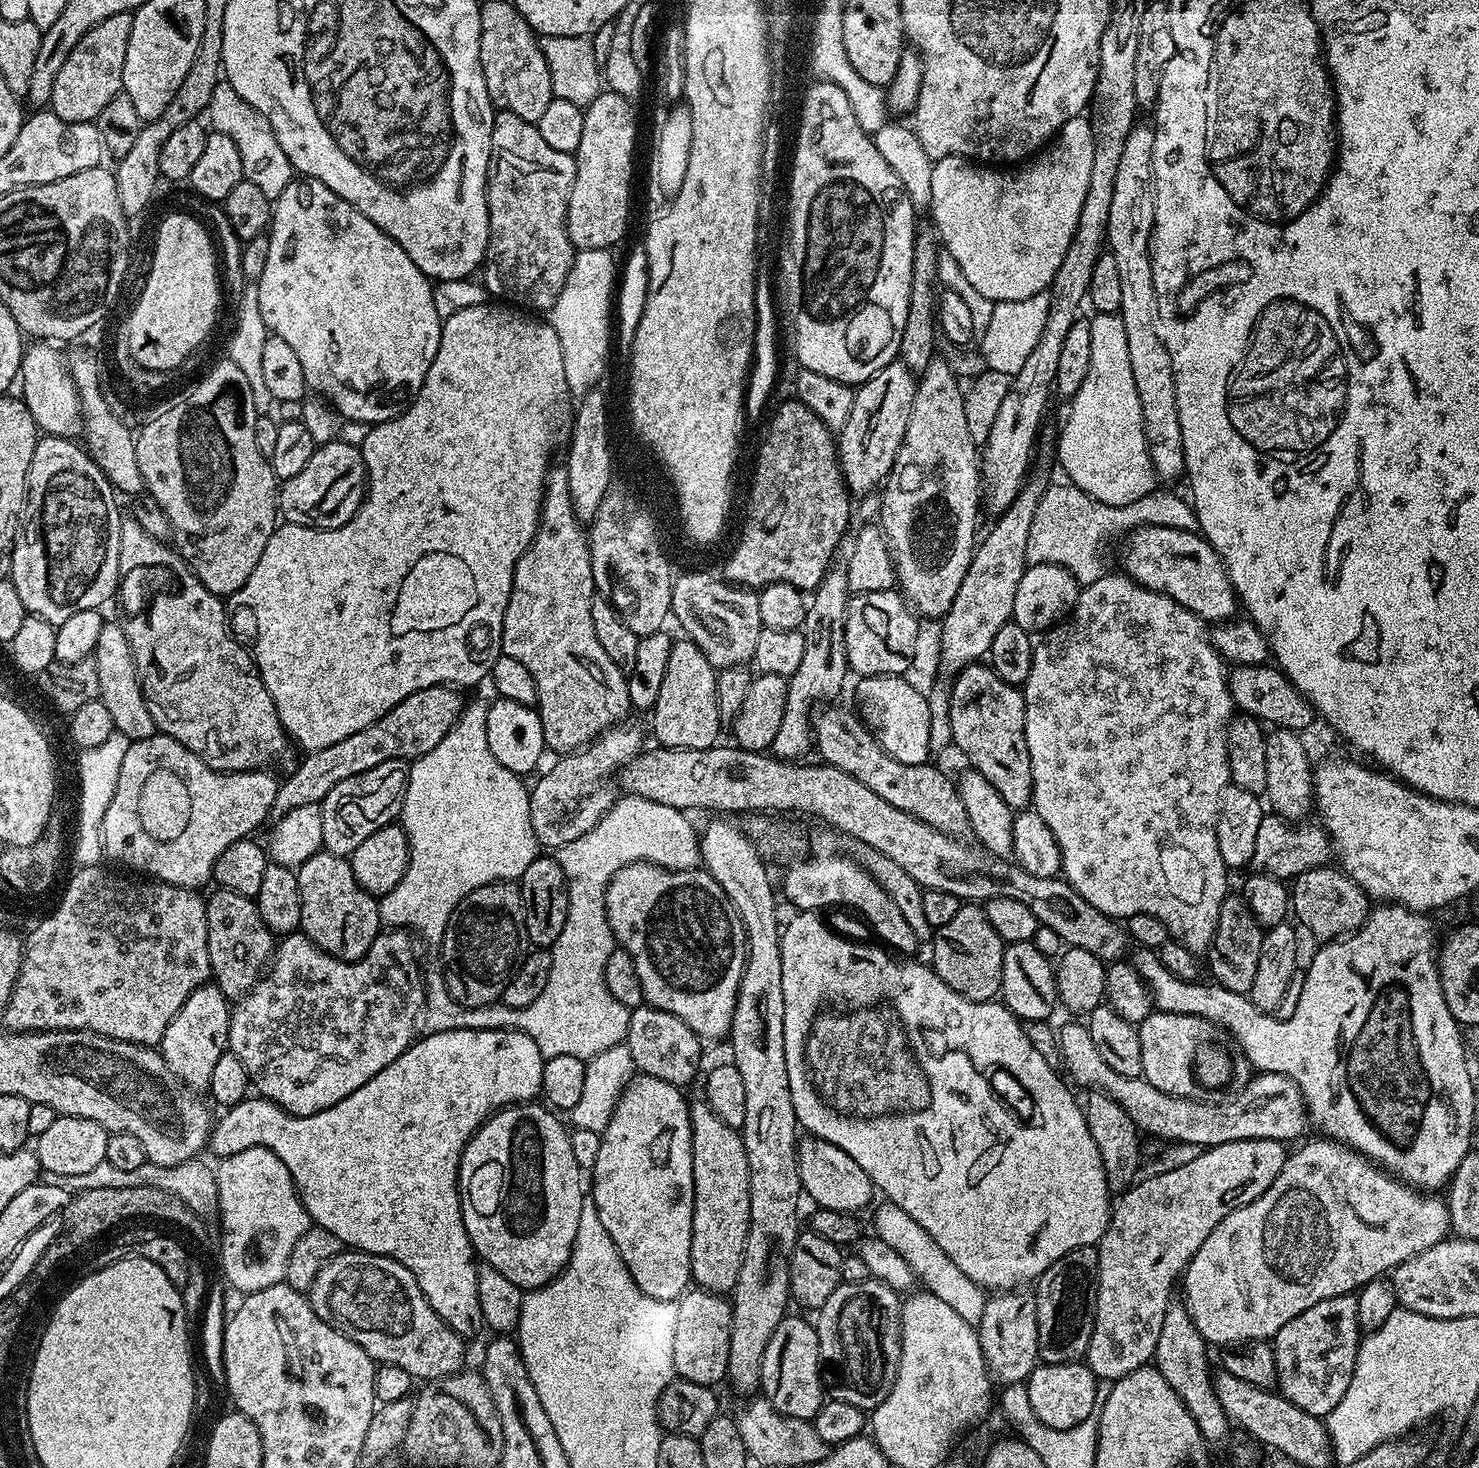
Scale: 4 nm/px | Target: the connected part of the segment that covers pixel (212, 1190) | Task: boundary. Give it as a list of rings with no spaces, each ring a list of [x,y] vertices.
[[[200,1158],[184,1160],[174,1167],[162,1167],[160,1164],[147,1160],[137,1169],[131,1171],[117,1169],[107,1160],[103,1160],[85,1174],[62,1175],[41,1169],[37,1181],[46,1184],[46,1186],[59,1187],[76,1194],[82,1193],[86,1189],[122,1189],[123,1187],[149,1186],[151,1189],[166,1190],[176,1197],[182,1198],[182,1202],[186,1202],[188,1208],[198,1217],[207,1218],[210,1215],[213,1217],[219,1211],[215,1171],[211,1165],[208,1167],[200,1161]]]

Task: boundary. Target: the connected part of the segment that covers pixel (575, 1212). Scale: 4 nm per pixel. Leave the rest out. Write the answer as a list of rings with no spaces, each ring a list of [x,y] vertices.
[[[540,1102],[501,1108],[481,1124],[460,1155],[460,1213],[473,1253],[483,1263],[506,1274],[506,1278],[522,1290],[541,1288],[563,1272],[576,1241],[578,1218],[586,1202],[585,1185],[584,1188],[580,1185],[582,1169],[570,1146],[569,1129],[566,1124],[564,1129],[563,1122],[555,1115],[559,1116]]]

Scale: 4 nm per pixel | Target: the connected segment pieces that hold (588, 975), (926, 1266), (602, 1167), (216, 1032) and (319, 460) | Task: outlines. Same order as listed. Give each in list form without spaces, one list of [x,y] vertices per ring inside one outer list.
[[[596,912],[596,920],[588,920],[588,924],[568,924],[568,928],[562,926],[562,934],[558,934],[555,944],[550,949],[552,953],[550,982],[546,982],[546,990],[542,990],[542,994],[538,994],[538,998],[534,998],[534,1002],[530,1002],[530,1006],[525,1008],[506,1008],[491,1004],[481,1008],[467,1008],[451,996],[444,977],[439,971],[425,971],[422,979],[426,989],[426,1016],[428,1012],[429,1029],[432,1032],[486,1030],[487,1028],[515,1030],[525,1032],[530,1038],[534,1038],[534,1046],[538,1046],[538,1050],[545,1058],[570,1054],[570,1058],[578,1058],[585,1062],[592,1060],[598,1054],[623,1044],[628,1039],[630,1009],[622,1006],[622,1002],[618,1002],[618,998],[614,998],[614,994],[606,990],[604,981],[606,958],[610,958],[613,947],[612,929],[608,926],[608,920],[600,920],[600,912]]]
[[[884,1202],[884,1205],[876,1212],[874,1235],[902,1256],[906,1266],[912,1271],[913,1277],[919,1283],[920,1280],[924,1283],[923,1291],[927,1295],[942,1298],[942,1302],[946,1302],[946,1306],[953,1308],[961,1318],[969,1322],[975,1321],[983,1313],[986,1301],[985,1289],[977,1287],[972,1280],[966,1278],[954,1266],[954,1262],[950,1262],[950,1258],[946,1258],[946,1254],[942,1254],[942,1250],[934,1242],[934,1238],[930,1238],[930,1234],[926,1234],[926,1230],[922,1230],[922,1226],[918,1226],[918,1222],[914,1222],[914,1218],[910,1218],[910,1214],[906,1214],[906,1210],[902,1210],[891,1202]]]
[[[643,1074],[633,1075],[620,1094],[610,1122],[604,1127],[598,1162],[594,1162],[590,1170],[590,1200],[596,1206],[596,1213],[606,1234],[610,1234],[638,1290],[659,1300],[676,1300],[683,1296],[692,1280],[690,1238],[694,1194],[688,1190],[692,1187],[692,1178],[685,1167],[692,1159],[692,1122],[689,1101],[684,1101],[680,1092],[681,1089],[675,1084],[667,1084]]]
[[[209,982],[193,990],[182,1010],[178,1010],[170,1026],[166,1026],[166,1034],[160,1039],[158,1051],[164,1057],[173,1078],[185,1089],[193,1088],[201,1094],[207,1093],[214,1066],[228,1048],[229,1015],[229,997],[215,983]]]
[[[337,438],[319,445],[294,478],[278,488],[278,512],[287,523],[307,528],[341,528],[360,508],[366,495],[364,459],[359,447]]]

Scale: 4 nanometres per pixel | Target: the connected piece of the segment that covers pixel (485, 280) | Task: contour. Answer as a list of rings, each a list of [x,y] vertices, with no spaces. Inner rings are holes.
[[[496,112],[494,126],[492,127],[492,153],[488,163],[488,245],[484,251],[484,262],[482,265],[482,283],[487,290],[489,297],[495,298],[500,302],[507,302],[512,306],[519,306],[524,310],[540,310],[544,308],[551,310],[558,294],[564,285],[565,278],[568,276],[569,269],[572,268],[572,257],[574,249],[568,237],[568,227],[566,226],[566,210],[568,209],[568,195],[574,182],[576,173],[576,157],[571,152],[562,150],[550,150],[550,145],[542,139],[542,134],[538,134],[535,123],[526,118],[518,118],[518,114],[509,112]]]

